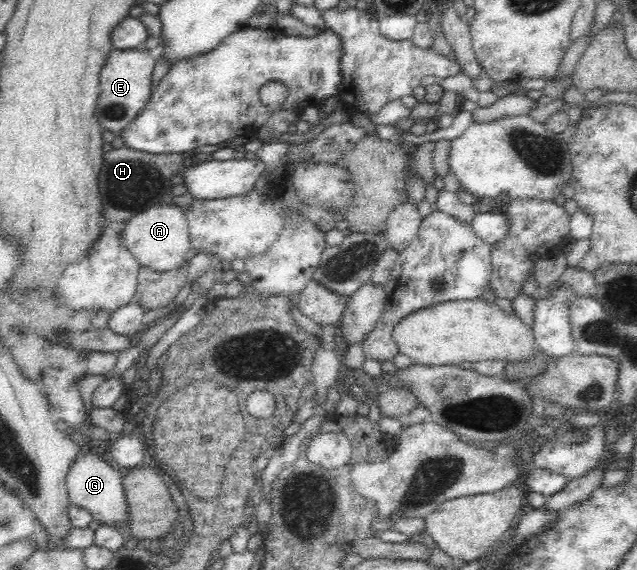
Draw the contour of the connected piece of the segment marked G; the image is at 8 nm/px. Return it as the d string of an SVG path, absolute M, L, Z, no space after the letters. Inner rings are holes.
M83 450L74 457L74 463L70 465L66 473L66 490L68 499L72 504L76 504L92 514L92 519L96 519L100 524L108 526L124 527L126 519L126 498L122 490L122 474L120 469L112 468L100 459L93 450Z

